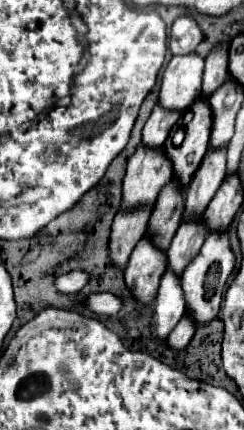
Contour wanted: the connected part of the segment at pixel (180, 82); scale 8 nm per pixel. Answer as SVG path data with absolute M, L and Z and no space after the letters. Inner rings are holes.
M197 53L173 57L163 71L159 103L167 109L187 109L201 93L201 77L203 59Z

